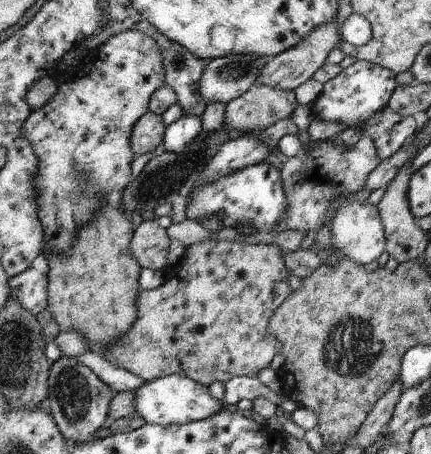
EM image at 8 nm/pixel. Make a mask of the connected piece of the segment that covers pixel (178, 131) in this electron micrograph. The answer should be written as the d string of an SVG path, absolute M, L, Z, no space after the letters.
M182 115L175 123L166 126L165 137L161 143L165 147L165 152L185 151L187 143L195 141L201 133L201 123L200 117Z

